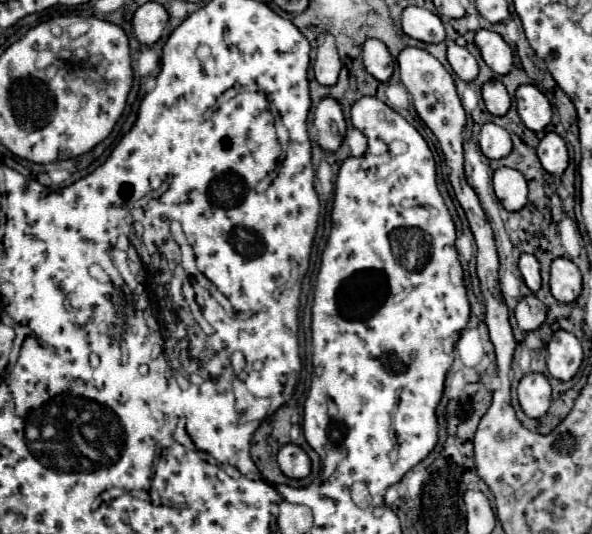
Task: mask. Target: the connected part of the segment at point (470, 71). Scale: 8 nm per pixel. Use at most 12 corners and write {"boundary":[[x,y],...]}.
{"boundary":[[455,42],[447,46],[453,72],[471,82],[479,72],[475,58]]}

